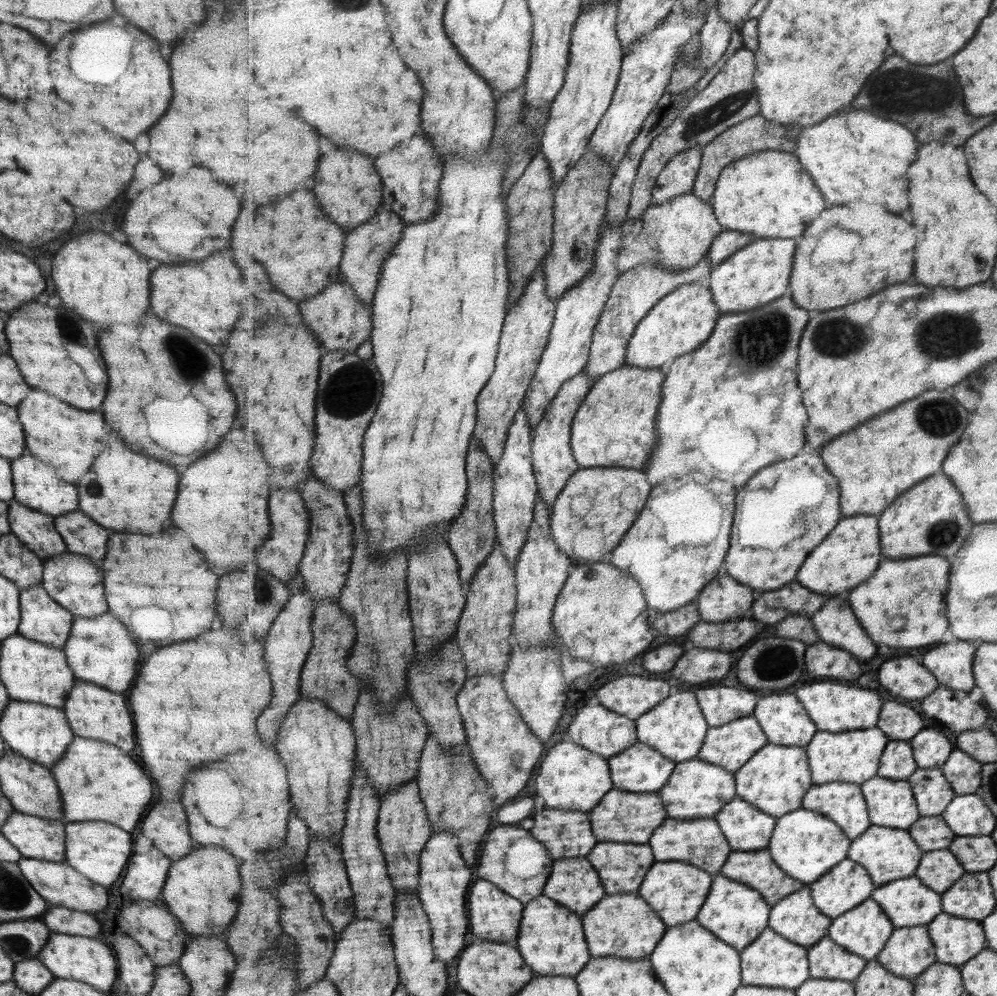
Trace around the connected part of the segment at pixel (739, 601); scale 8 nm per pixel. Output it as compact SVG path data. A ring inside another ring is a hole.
M723 576L713 580L703 590L703 596L699 596L699 612L700 616L703 616L703 621L722 623L733 618L739 619L739 616L749 616L747 612L754 608L753 602L753 588L739 584L731 576Z

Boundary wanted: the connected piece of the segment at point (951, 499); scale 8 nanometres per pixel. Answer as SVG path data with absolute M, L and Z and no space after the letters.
M945 474L931 476L931 480L925 480L911 488L911 492L905 492L881 516L883 554L889 558L913 558L923 554L955 556L973 530L971 520L962 492L955 488L953 480Z

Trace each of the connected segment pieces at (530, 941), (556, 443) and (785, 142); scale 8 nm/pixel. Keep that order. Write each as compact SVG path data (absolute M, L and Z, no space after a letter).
M545 894L526 904L518 938L519 952L538 976L576 977L593 958L587 948L581 918Z
M585 370L583 373L579 373L578 376L575 376L574 379L569 380L565 385L561 387L561 390L559 391L559 395L555 397L552 404L547 409L546 415L543 417L543 420L538 424L537 431L534 433L534 448L533 448L534 449L534 473L536 474L538 479L538 489L539 489L538 496L540 496L541 499L543 499L543 501L547 502L547 505L549 505L549 509L551 509L551 513L552 513L553 505L555 505L555 501L558 500L559 494L561 494L561 492L563 492L563 488L567 486L567 482L569 482L569 478L571 478L571 474L575 474L575 472L579 470L579 464L575 462L576 458L574 455L574 449L572 448L572 444L571 444L572 430L573 430L572 424L574 423L575 415L578 414L579 407L582 406L582 402L586 400L586 397L590 395L591 387L593 387L598 382L599 379L600 379L599 377L589 376L589 374L587 374L587 370Z
M761 114L728 128L723 134L720 134L713 142L703 148L703 162L698 172L698 179L694 184L694 193L701 200L712 202L718 180L729 164L735 163L736 160L742 159L747 155L766 150L795 153L800 133L801 130L799 128L792 129L790 125L781 124L775 120L767 120Z

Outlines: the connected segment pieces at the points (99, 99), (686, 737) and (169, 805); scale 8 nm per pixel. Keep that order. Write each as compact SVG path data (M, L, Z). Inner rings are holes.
M139 30L137 42L141 44L141 48L145 48L145 52L131 52L127 70L111 86L103 86L103 92L95 88L95 96L91 96L91 104L99 108L99 112L95 112L95 120L99 120L99 124L103 124L107 132L115 132L115 136L121 136L129 142L135 140L139 134L147 132L165 114L171 100L169 66L161 58L157 42L151 40L147 34L141 34ZM129 68L133 68L131 74Z
M685 691L668 696L667 700L641 715L636 720L636 727L639 741L651 745L651 748L662 752L663 756L680 763L696 758L706 742L711 726L703 714L698 696L691 691Z
M159 800L141 822L141 834L169 860L179 860L191 852L191 838L187 834L185 814L179 802Z

